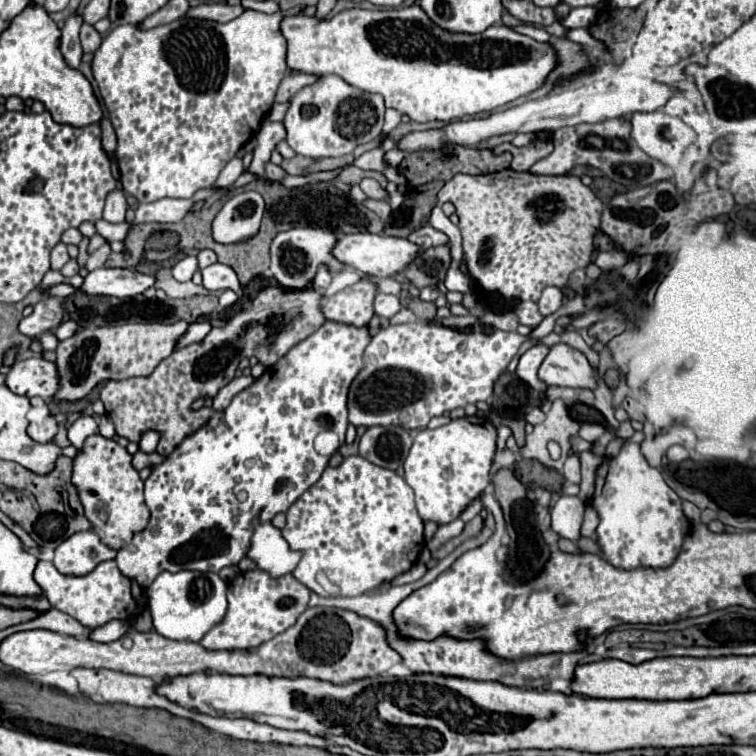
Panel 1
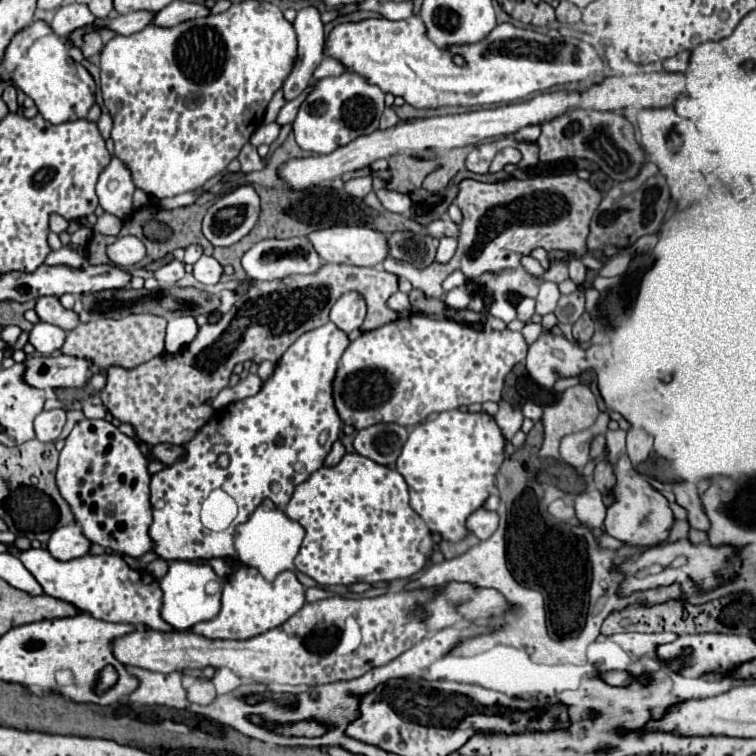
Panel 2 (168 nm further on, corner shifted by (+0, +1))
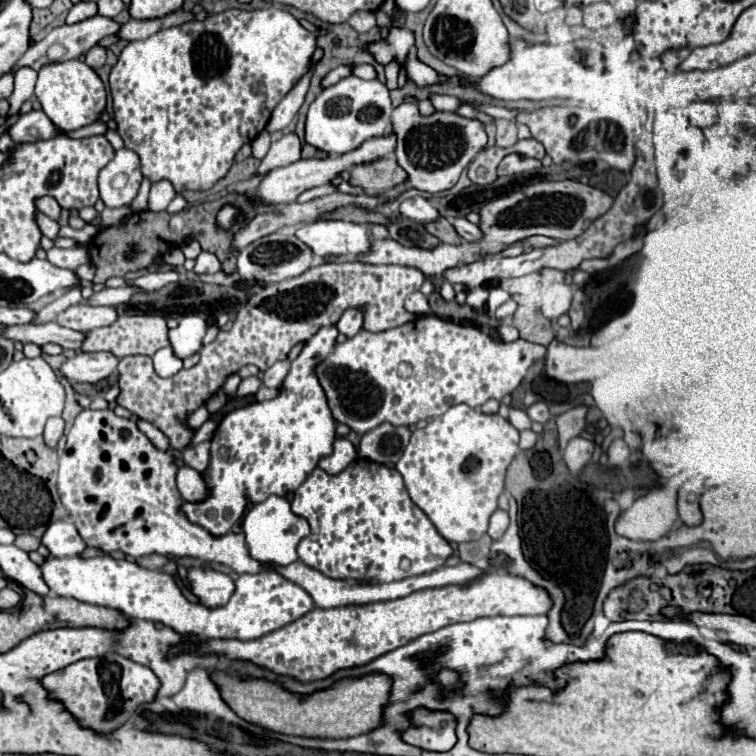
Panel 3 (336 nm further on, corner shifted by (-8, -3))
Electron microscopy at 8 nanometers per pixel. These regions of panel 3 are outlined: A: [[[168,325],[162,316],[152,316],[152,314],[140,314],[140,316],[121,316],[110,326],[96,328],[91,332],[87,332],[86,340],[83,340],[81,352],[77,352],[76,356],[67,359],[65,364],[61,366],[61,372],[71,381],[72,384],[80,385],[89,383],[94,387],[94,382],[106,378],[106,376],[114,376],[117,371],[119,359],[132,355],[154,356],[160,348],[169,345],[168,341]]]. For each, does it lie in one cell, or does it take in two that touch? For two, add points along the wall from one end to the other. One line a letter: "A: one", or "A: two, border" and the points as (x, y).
A: two, border (82, 351), (104, 350), (113, 353), (119, 358)

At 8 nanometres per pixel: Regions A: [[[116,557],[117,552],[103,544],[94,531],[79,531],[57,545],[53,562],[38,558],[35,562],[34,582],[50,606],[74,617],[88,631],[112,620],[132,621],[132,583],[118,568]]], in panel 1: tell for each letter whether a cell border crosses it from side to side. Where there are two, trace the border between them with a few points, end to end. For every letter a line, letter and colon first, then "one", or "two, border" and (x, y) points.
A: two, border (114, 560), (99, 561), (88, 572), (79, 575), (62, 573), (53, 562)

